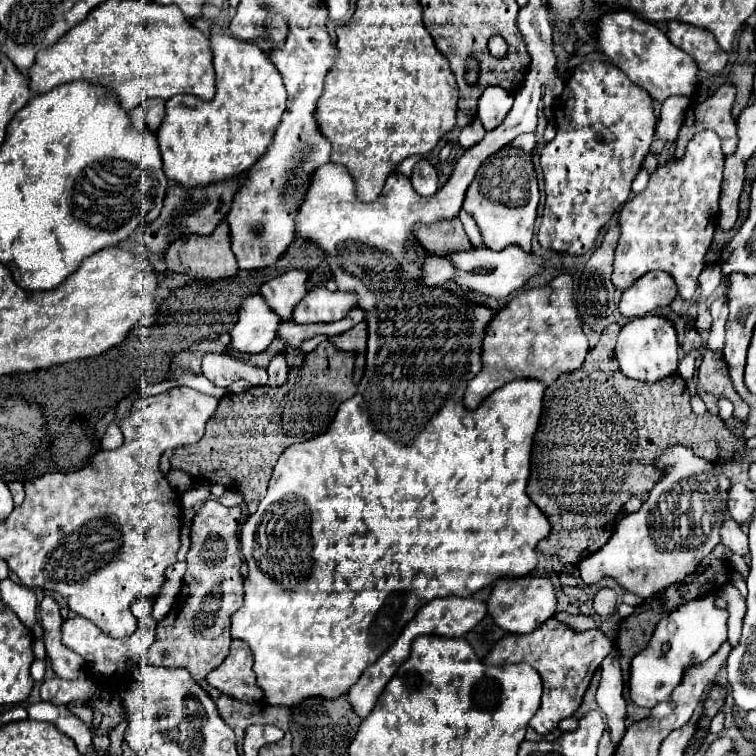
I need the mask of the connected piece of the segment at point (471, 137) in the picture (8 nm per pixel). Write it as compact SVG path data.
M475 118L471 124L467 124L467 126L461 130L461 134L459 134L459 144L461 144L461 146L473 146L473 144L481 142L483 136L485 136L485 130L483 130L479 118Z

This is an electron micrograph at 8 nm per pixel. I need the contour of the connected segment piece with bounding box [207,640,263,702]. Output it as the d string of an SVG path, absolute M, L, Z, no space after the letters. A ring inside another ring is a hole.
M233 640L229 656L223 660L223 664L207 674L207 682L219 692L243 702L263 700L261 688L257 688L255 682L251 650L241 640Z

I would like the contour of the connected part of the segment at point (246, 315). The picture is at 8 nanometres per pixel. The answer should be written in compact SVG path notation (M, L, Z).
M261 294L249 296L239 308L239 320L231 330L231 344L227 346L227 352L235 350L241 354L259 354L267 350L279 324L279 316L267 310Z

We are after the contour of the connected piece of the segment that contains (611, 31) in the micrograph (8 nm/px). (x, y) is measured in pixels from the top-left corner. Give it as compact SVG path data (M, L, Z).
M629 10L621 12L609 12L599 20L597 36L601 42L603 52L609 56L609 60L621 68L631 82L641 86L649 92L651 98L663 102L669 96L693 96L695 84L697 84L697 70L695 62L691 62L689 54L683 54L677 46L671 46L669 38L653 24L641 20Z

